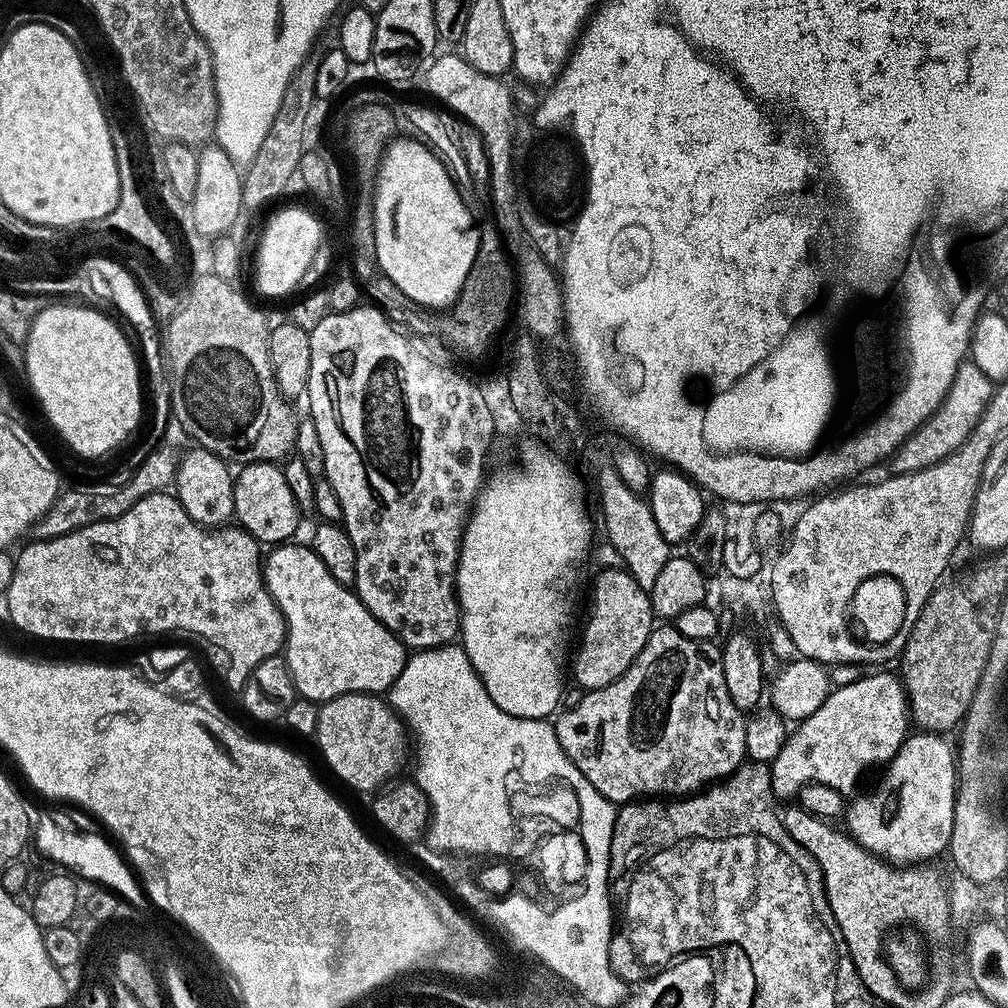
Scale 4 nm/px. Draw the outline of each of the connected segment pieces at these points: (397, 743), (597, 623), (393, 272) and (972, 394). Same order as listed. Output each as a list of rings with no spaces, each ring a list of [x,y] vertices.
[[[351,692],[323,701],[314,743],[320,747],[329,770],[342,783],[367,794],[395,781],[403,773],[400,771],[404,763],[410,760],[410,736],[404,721],[379,695],[366,692]]]
[[[623,567],[608,568],[596,576],[592,584],[592,605],[588,608],[588,621],[580,636],[580,649],[576,661],[571,661],[570,672],[576,675],[581,689],[605,688],[631,666],[634,658],[646,646],[654,627],[652,598]]]
[[[396,138],[384,149],[380,172],[377,174],[376,194],[373,198],[374,238],[377,266],[403,294],[425,310],[451,309],[459,298],[463,283],[470,274],[479,248],[477,221],[472,221],[469,205],[460,196],[446,166],[427,143]]]
[[[971,362],[961,364],[952,380],[948,393],[944,396],[943,402],[896,449],[890,460],[890,463],[892,463],[891,471],[899,474],[902,472],[917,472],[923,468],[929,468],[931,464],[937,464],[958,446],[966,443],[969,436],[972,435],[972,431],[976,429],[976,423],[980,421],[984,409],[988,407],[988,399],[992,397],[993,391],[994,381],[986,378],[986,374],[982,374],[982,370],[978,370],[976,364]]]

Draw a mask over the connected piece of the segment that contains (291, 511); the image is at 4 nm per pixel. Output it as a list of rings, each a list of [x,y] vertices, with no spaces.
[[[276,462],[243,465],[234,476],[234,520],[239,527],[264,546],[279,546],[291,541],[302,513],[290,494],[283,467]]]

